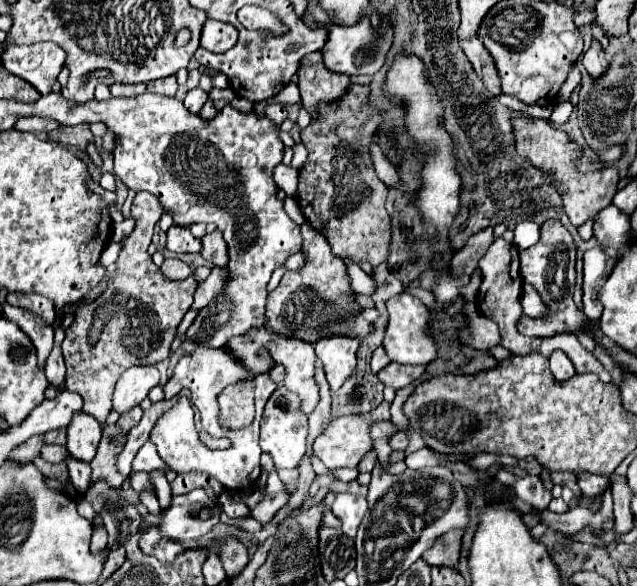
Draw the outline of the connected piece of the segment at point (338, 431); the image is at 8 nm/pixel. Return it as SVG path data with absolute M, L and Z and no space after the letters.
M381 401L377 409L361 415L361 413L355 413L355 415L345 415L345 417L339 417L335 419L313 443L313 453L315 457L319 457L325 467L329 469L339 469L339 467L357 467L359 461L363 459L363 455L367 451L373 449L373 439L369 435L369 429L373 423L379 423L379 421L387 421L391 415L389 415L389 407L391 403L387 401Z

